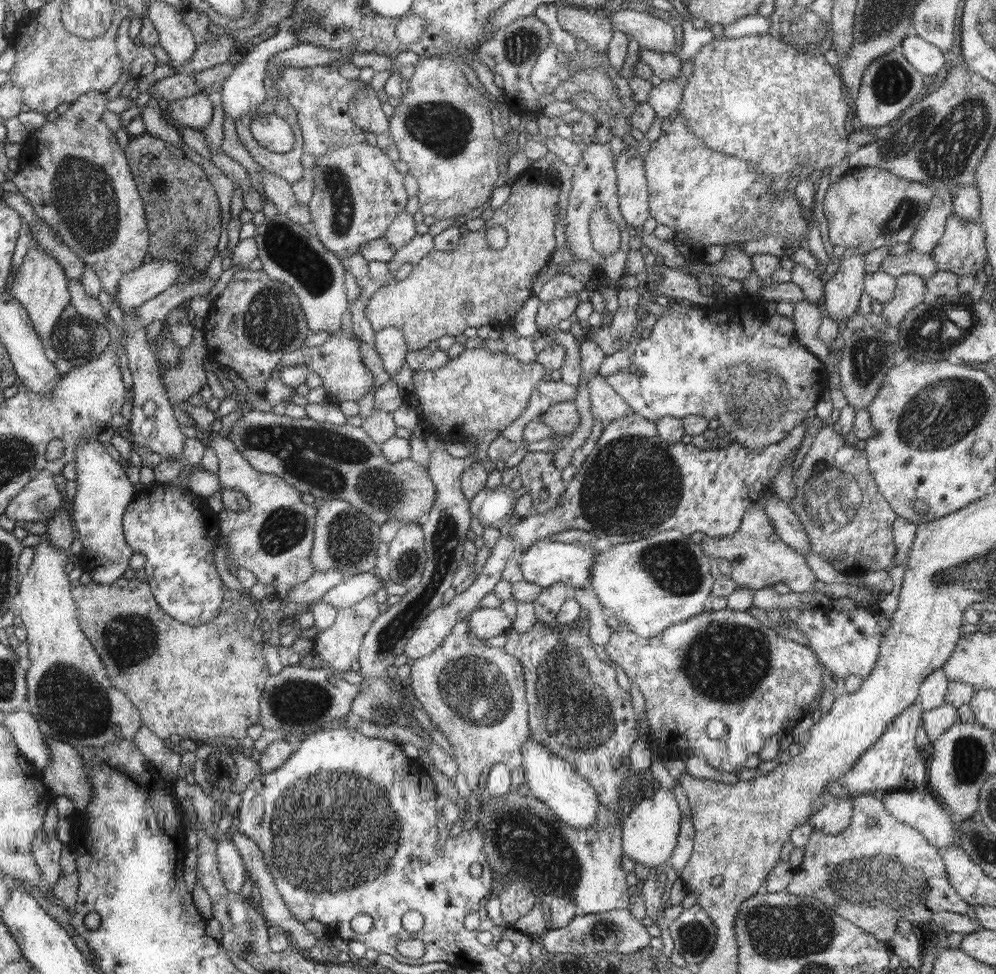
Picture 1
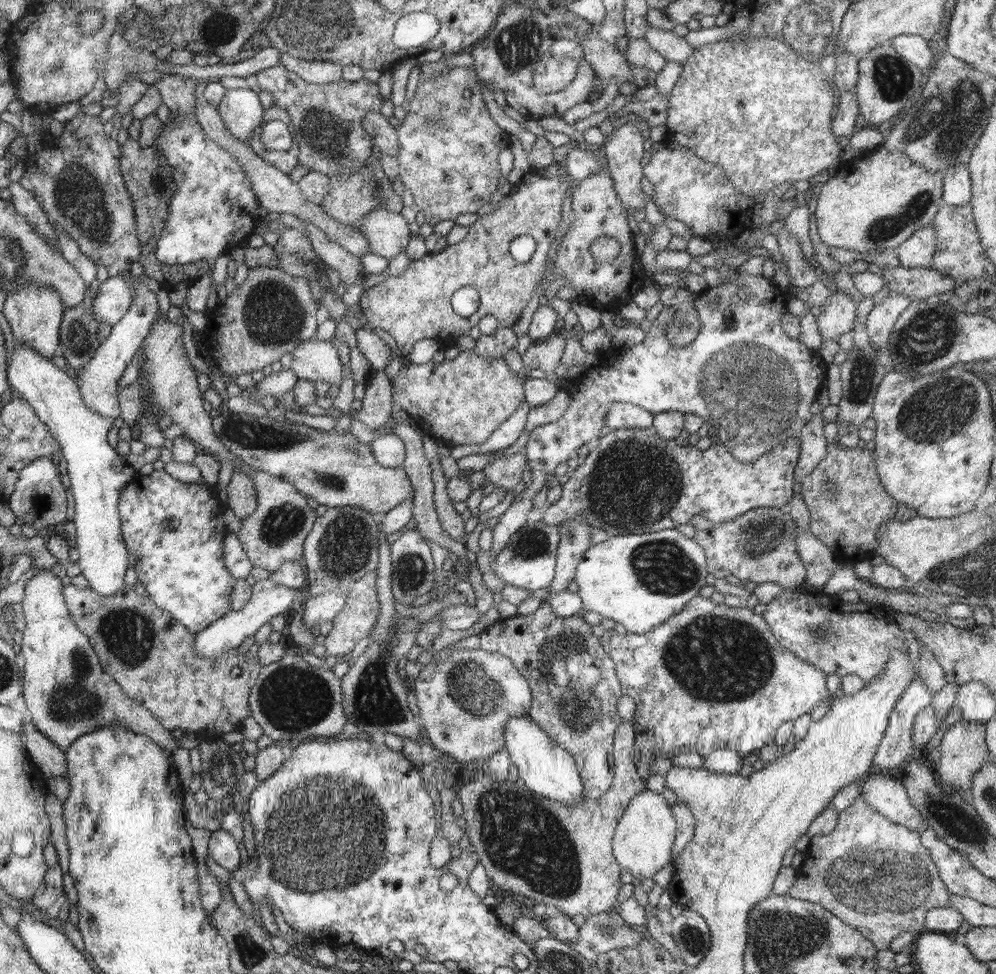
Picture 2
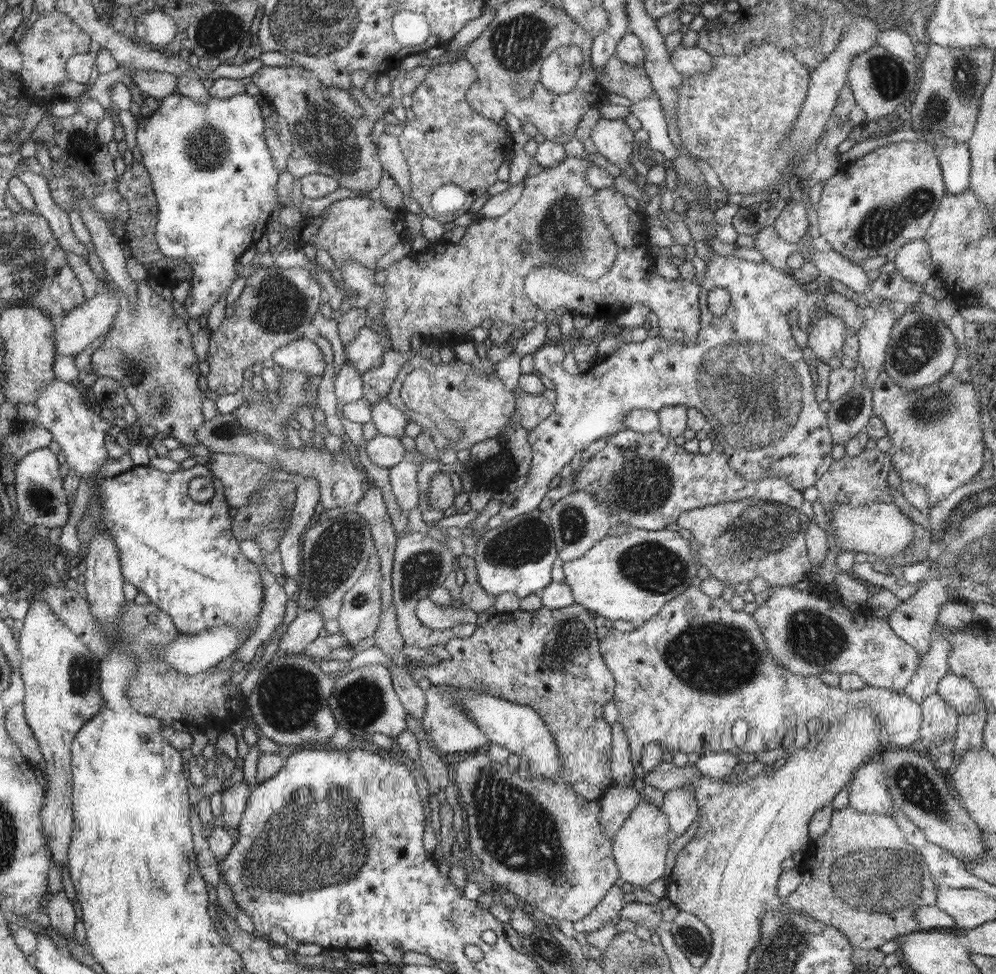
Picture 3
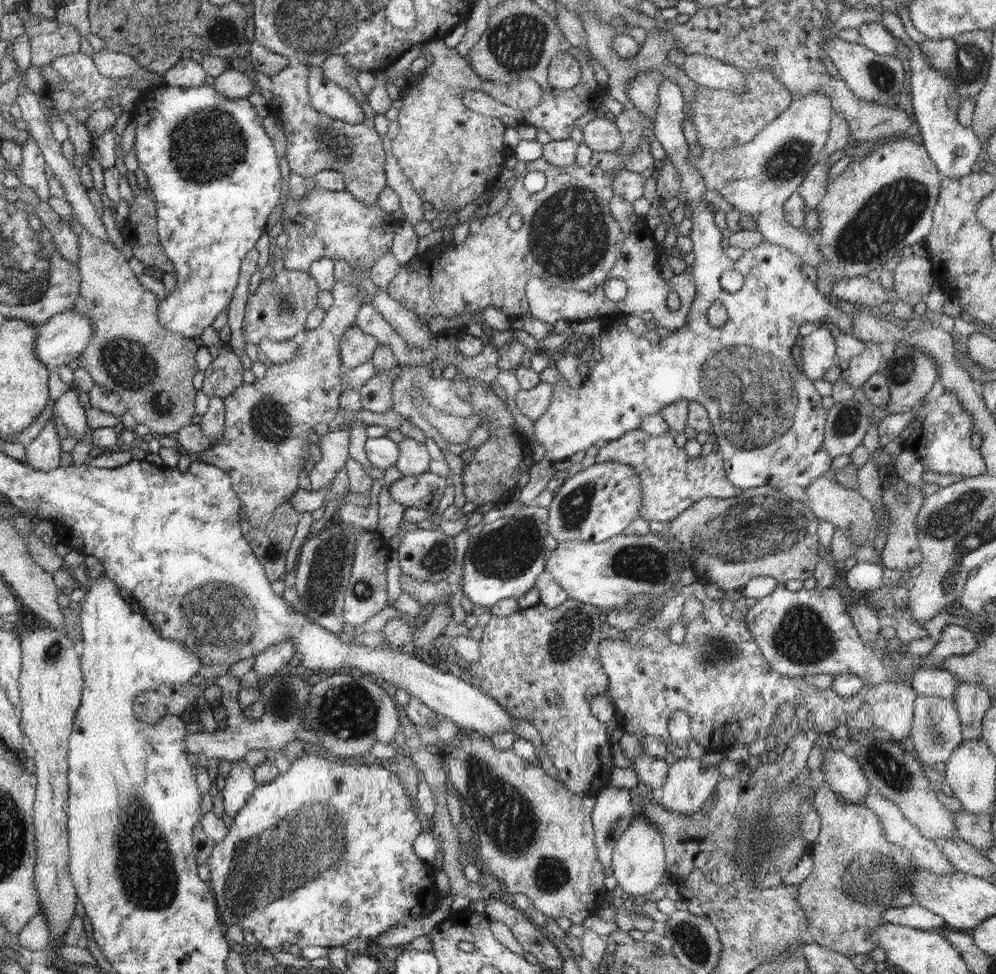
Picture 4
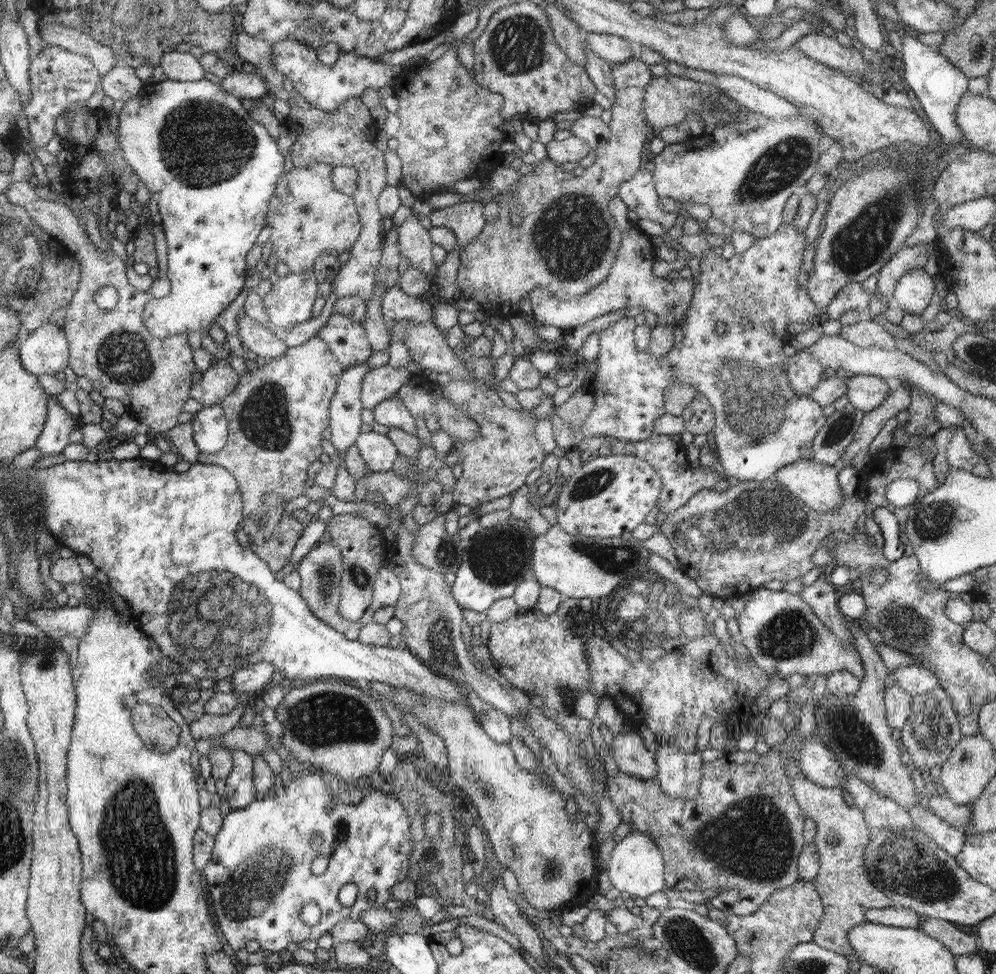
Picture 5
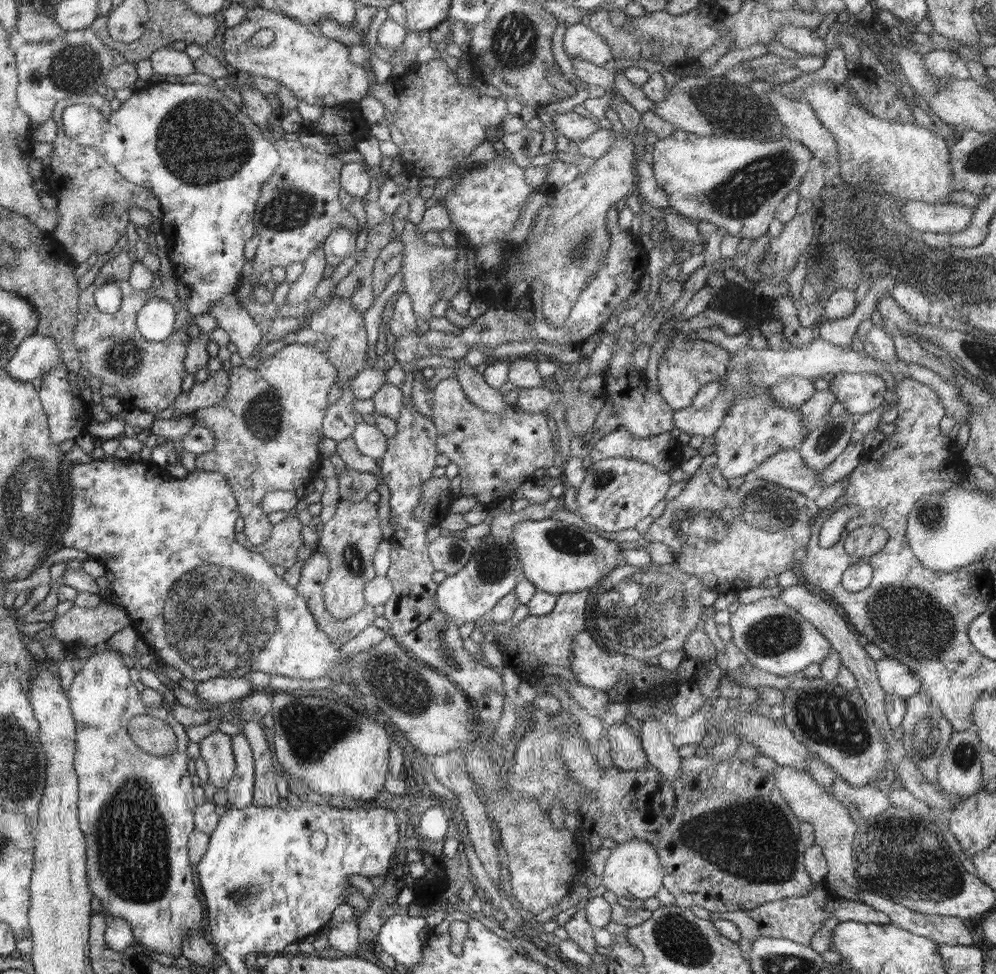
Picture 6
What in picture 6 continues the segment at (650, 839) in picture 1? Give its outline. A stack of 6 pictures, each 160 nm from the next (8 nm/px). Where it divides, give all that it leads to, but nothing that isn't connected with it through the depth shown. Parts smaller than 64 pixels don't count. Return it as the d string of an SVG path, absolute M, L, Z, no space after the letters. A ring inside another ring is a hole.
M632 839L628 842L618 843L604 865L602 885L606 891L617 895L623 902L630 901L633 905L656 896L662 888L662 864L659 853L645 840Z

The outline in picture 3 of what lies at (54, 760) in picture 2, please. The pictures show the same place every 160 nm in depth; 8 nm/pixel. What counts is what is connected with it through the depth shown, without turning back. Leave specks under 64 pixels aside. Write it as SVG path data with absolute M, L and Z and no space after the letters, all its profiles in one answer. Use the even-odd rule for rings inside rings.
M20 704L12 706L6 712L6 724L8 724L8 736L12 736L12 740L16 740L16 744L20 744L20 750L24 752L24 756L28 756L28 760L38 764L40 769L44 766L44 759L40 753L40 745L38 740L31 732L29 723L24 716L25 708Z

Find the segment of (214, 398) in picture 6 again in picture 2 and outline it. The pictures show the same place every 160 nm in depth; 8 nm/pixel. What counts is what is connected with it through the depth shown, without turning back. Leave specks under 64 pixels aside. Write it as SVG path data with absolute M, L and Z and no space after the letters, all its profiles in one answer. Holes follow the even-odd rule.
M256 266L250 268L246 281L238 284L226 300L216 306L208 317L208 324L204 331L204 343L207 346L209 357L217 365L221 374L238 376L250 374L254 370L263 370L264 366L278 362L283 355L293 352L304 342L310 342L310 336L316 332L316 296L310 288L310 283L302 276L290 276L282 270L268 268L268 266Z

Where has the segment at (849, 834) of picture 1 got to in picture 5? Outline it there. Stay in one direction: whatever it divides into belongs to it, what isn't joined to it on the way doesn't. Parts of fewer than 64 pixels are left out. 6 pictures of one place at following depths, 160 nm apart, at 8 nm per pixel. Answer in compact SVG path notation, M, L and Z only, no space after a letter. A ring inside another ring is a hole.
M801 774L792 778L790 787L804 817L812 819L817 827L813 843L818 849L820 862L818 874L812 884L824 905L824 916L814 931L812 941L842 956L854 954L847 932L856 925L866 923L865 912L868 909L894 904L865 874L863 850L872 838L873 831L866 825L864 814L857 807L846 804L841 788L823 788Z

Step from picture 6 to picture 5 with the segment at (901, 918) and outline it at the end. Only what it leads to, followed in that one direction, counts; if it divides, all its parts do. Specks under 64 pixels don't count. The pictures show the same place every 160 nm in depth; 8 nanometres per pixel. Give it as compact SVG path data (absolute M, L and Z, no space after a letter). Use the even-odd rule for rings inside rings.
M921 916L919 929L939 940L955 956L977 952L978 940L972 934L967 934L956 928L954 923L939 918Z

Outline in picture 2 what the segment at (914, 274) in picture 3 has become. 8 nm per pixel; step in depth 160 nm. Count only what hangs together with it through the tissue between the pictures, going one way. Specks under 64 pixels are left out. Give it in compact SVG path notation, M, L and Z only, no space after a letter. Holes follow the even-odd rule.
M931 224L917 230L908 240L895 248L900 265L905 268L929 269L935 251L935 244L936 235Z

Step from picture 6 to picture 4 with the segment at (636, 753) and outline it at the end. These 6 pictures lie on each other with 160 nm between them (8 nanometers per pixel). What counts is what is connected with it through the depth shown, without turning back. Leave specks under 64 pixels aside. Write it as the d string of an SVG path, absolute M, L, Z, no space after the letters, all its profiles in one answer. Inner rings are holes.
M638 754L631 759L632 766L630 770L636 773L638 781L644 784L650 790L658 790L667 783L670 766L664 759L646 754Z

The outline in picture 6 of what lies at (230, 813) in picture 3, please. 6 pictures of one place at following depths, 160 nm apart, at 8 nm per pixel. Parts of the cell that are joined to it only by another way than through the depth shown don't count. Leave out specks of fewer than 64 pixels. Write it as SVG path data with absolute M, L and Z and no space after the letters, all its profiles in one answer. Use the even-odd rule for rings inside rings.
M243 733L231 735L235 759L234 777L226 786L228 806L244 809L252 805L255 782L255 764L251 746Z

